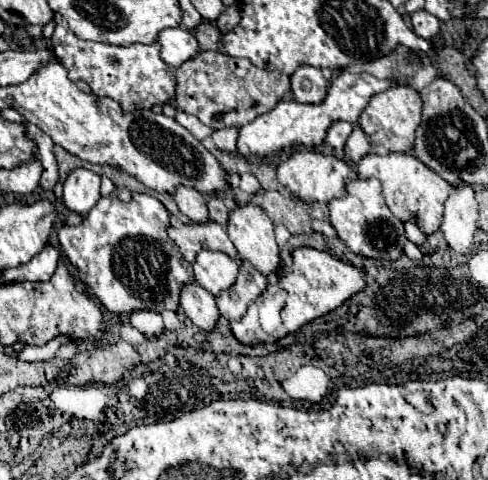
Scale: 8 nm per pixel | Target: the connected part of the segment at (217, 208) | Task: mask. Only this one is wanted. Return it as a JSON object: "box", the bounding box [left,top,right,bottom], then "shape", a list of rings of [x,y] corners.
{"box":[207,195,229,225],"shape":[[[211,195],[209,201],[207,201],[207,207],[209,207],[209,219],[211,219],[211,221],[215,221],[215,223],[219,223],[219,225],[225,225],[225,223],[227,223],[227,219],[229,219],[229,209],[225,207],[223,199]]]}

